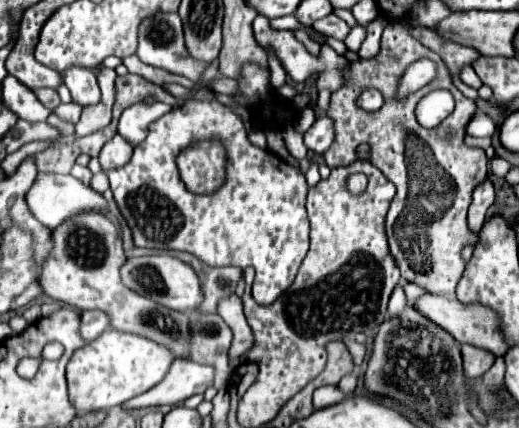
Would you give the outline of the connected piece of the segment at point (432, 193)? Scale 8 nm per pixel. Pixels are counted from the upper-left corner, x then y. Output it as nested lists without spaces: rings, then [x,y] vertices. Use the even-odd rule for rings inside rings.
[[[388,24],[384,28],[378,56],[374,56],[374,58],[358,58],[358,60],[346,64],[346,68],[344,68],[344,86],[340,90],[332,92],[332,98],[330,98],[328,118],[334,122],[334,134],[336,136],[334,136],[332,146],[324,154],[326,164],[330,168],[348,166],[348,164],[358,160],[358,146],[360,144],[368,144],[370,146],[370,158],[368,160],[378,170],[382,170],[382,174],[390,182],[394,182],[394,186],[398,190],[394,200],[392,200],[392,204],[390,204],[388,216],[386,216],[386,236],[388,236],[388,244],[390,244],[390,254],[396,260],[402,278],[422,286],[430,294],[444,294],[446,290],[454,290],[458,286],[458,280],[462,278],[462,274],[466,270],[466,260],[462,258],[462,250],[466,246],[476,246],[478,244],[478,232],[470,230],[466,216],[468,216],[468,208],[472,204],[472,190],[488,174],[488,158],[486,158],[486,152],[482,148],[472,148],[472,146],[464,144],[466,126],[474,118],[476,112],[478,112],[476,104],[472,100],[468,100],[466,96],[462,96],[460,90],[454,86],[452,74],[446,68],[444,60],[436,52],[432,52],[430,48],[420,44],[420,40],[416,40],[402,24]],[[420,58],[430,58],[430,60],[434,60],[438,64],[436,80],[432,80],[430,84],[426,84],[426,88],[414,92],[414,96],[410,96],[410,98],[406,98],[402,102],[392,100],[394,92],[396,92],[398,76],[402,76],[402,72],[406,70],[406,66],[412,60],[420,60]],[[368,88],[378,88],[386,98],[390,98],[376,112],[366,112],[364,108],[360,108],[356,104],[358,96],[364,90],[368,90]],[[436,88],[446,88],[446,90],[452,92],[452,96],[456,100],[456,110],[438,128],[428,130],[428,128],[422,128],[416,122],[414,108],[416,108],[420,96],[426,96],[428,92],[432,92]]]

